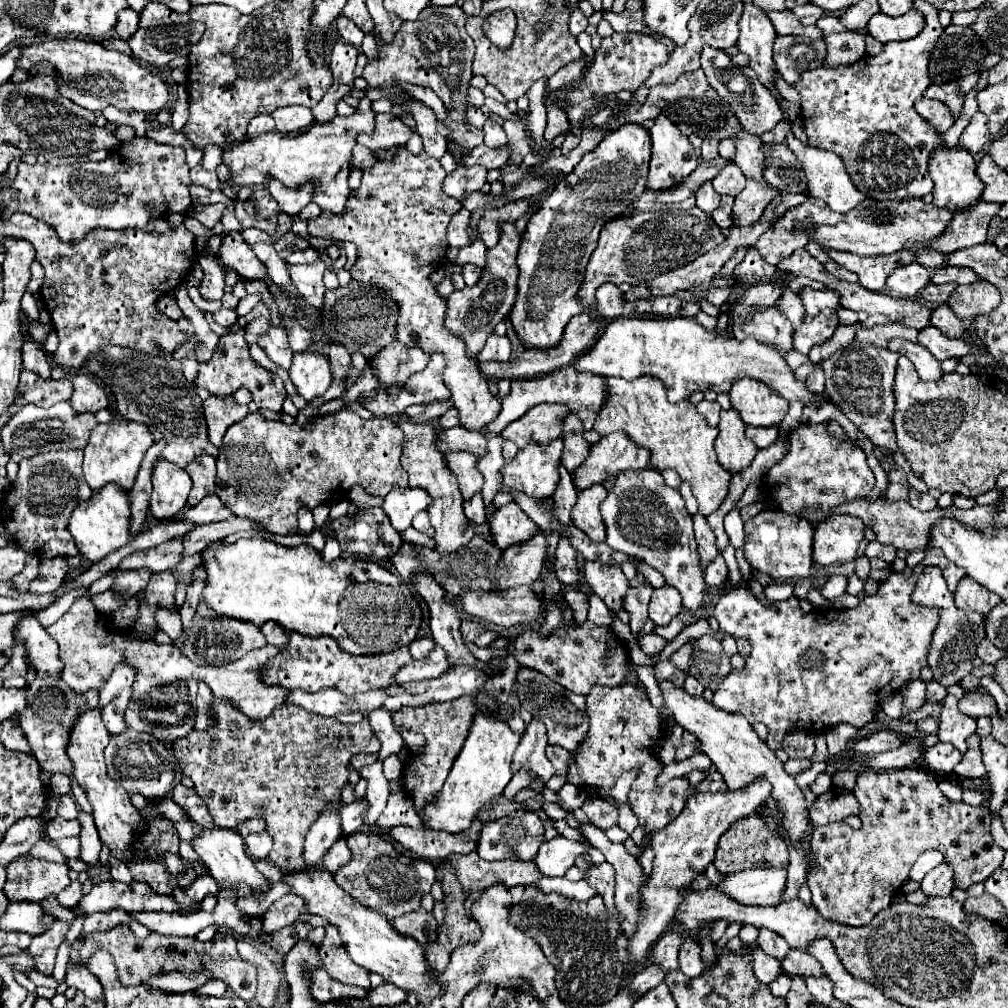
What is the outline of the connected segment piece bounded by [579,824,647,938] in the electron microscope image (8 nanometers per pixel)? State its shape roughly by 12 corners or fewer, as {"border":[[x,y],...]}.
{"border":[[601,828],[579,830],[617,872],[615,904],[625,938],[637,932],[647,876]]}

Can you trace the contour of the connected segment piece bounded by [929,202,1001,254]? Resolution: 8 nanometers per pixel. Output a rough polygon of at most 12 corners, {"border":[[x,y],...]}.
{"border":[[979,202],[957,212],[929,248],[949,252],[985,242],[999,208]]}

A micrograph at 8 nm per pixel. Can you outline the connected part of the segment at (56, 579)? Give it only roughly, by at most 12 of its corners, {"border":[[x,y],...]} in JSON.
{"border":[[61,556],[41,560],[29,586],[35,596],[55,592],[65,580]]}

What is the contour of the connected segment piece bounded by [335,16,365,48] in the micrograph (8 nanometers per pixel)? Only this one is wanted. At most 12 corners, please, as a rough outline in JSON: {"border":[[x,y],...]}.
{"border":[[345,16],[337,20],[339,36],[355,48],[363,42],[363,32]]}

